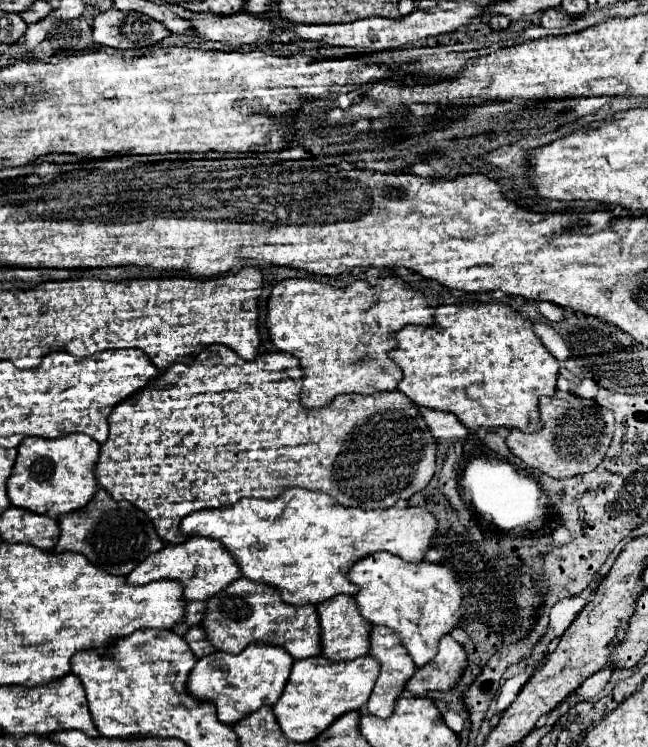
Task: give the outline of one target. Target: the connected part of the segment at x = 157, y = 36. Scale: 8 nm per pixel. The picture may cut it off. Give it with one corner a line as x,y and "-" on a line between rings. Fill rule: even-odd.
116,8
96,14
92,24
92,36
96,44
122,50
152,46
168,34
170,30
166,30
160,22
138,12
122,12

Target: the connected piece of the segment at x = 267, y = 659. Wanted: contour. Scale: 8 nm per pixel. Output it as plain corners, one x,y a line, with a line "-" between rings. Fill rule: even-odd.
250,644
240,654
212,652
196,660
186,690
200,702
214,702
220,722
234,724
260,706
274,706
286,686
292,662
294,658
284,648
272,644

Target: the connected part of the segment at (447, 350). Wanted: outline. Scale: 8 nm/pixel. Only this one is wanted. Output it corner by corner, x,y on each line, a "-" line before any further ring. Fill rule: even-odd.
456,304
436,306
434,322
430,326
406,326
396,332
398,346
390,350
390,358
402,368
404,378
398,390
412,398
416,406
452,412
458,420
470,428
518,428
522,432
538,430
538,398
552,396
556,392
558,360
548,352
542,340
532,332
530,320
518,316
506,304
-
534,414
534,428
528,428

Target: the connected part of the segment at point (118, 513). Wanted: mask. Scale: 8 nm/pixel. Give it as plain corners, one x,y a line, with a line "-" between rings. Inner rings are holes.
102,488
92,496
92,500
84,508
60,516
58,526
60,526
60,540
54,552
64,552
64,550
80,552
90,562
94,562
94,566
98,566
100,570
106,570
108,574
118,574
118,576
128,574
146,556
162,550
164,546
150,518
142,510
138,510
126,500
116,502

